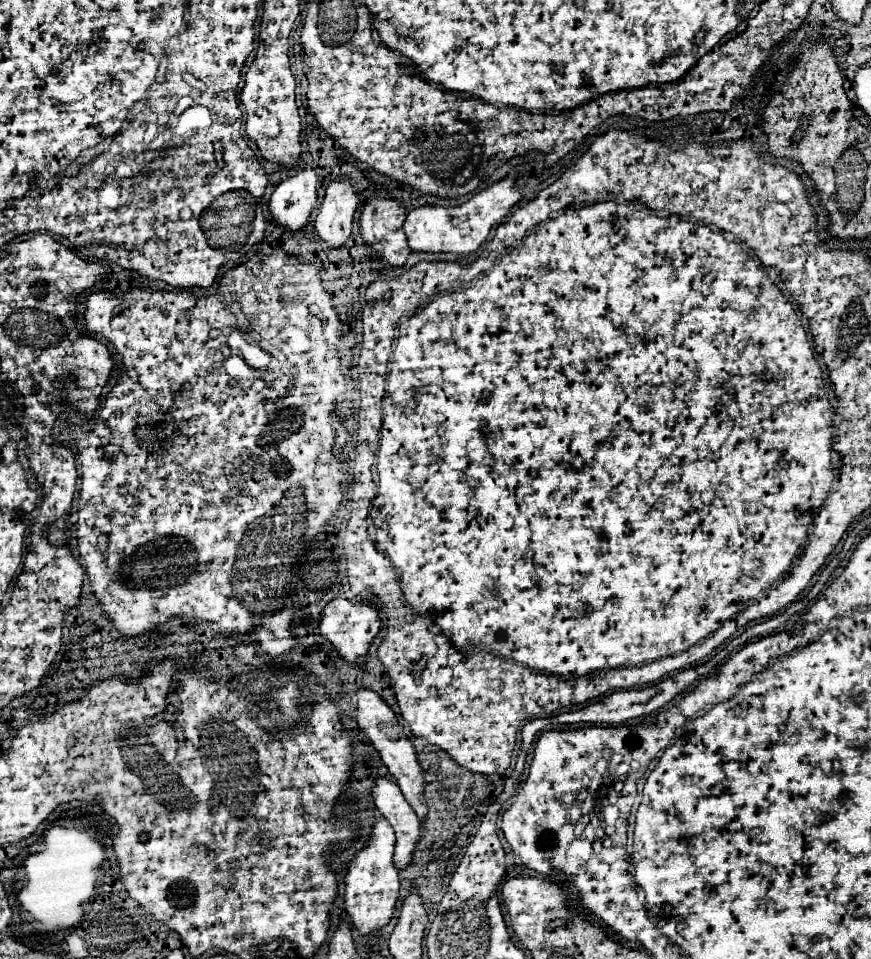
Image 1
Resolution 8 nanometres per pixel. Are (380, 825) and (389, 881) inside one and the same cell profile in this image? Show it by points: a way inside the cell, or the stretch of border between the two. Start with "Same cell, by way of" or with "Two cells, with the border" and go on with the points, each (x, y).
Same cell, by way of (383, 854)

